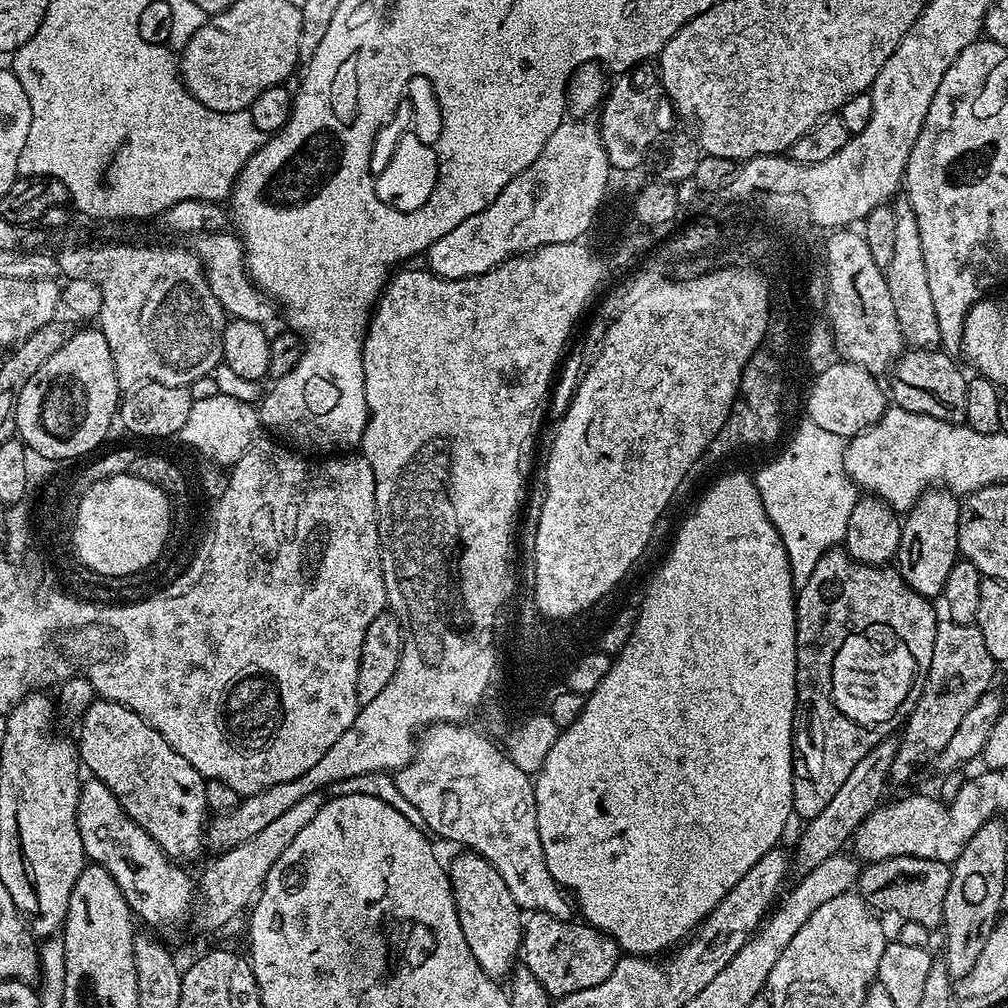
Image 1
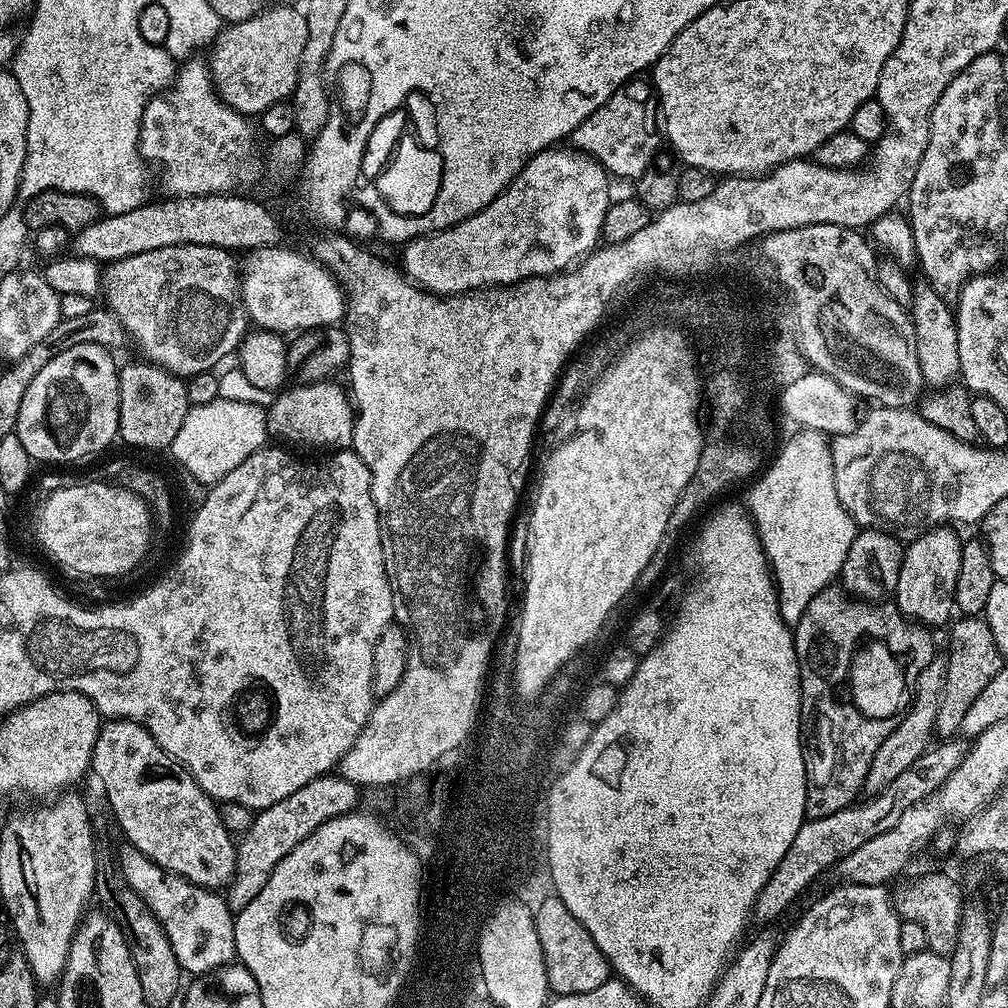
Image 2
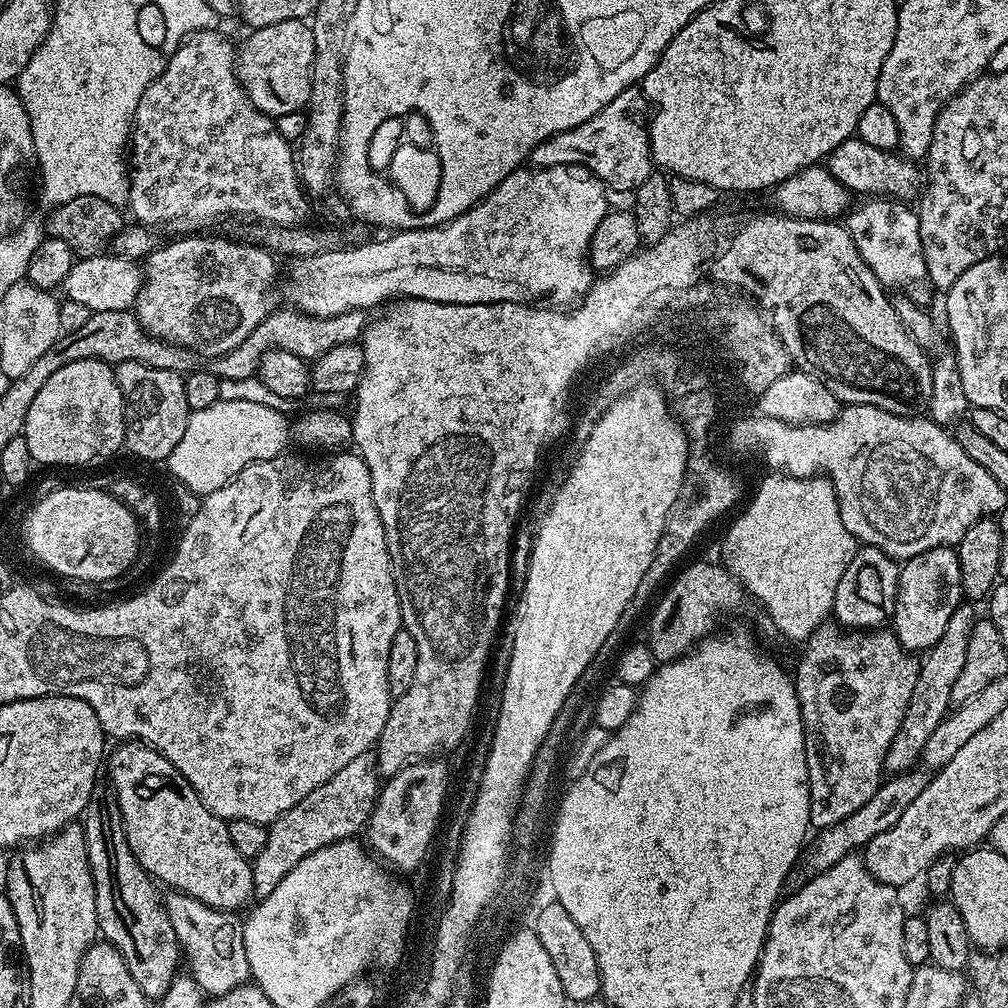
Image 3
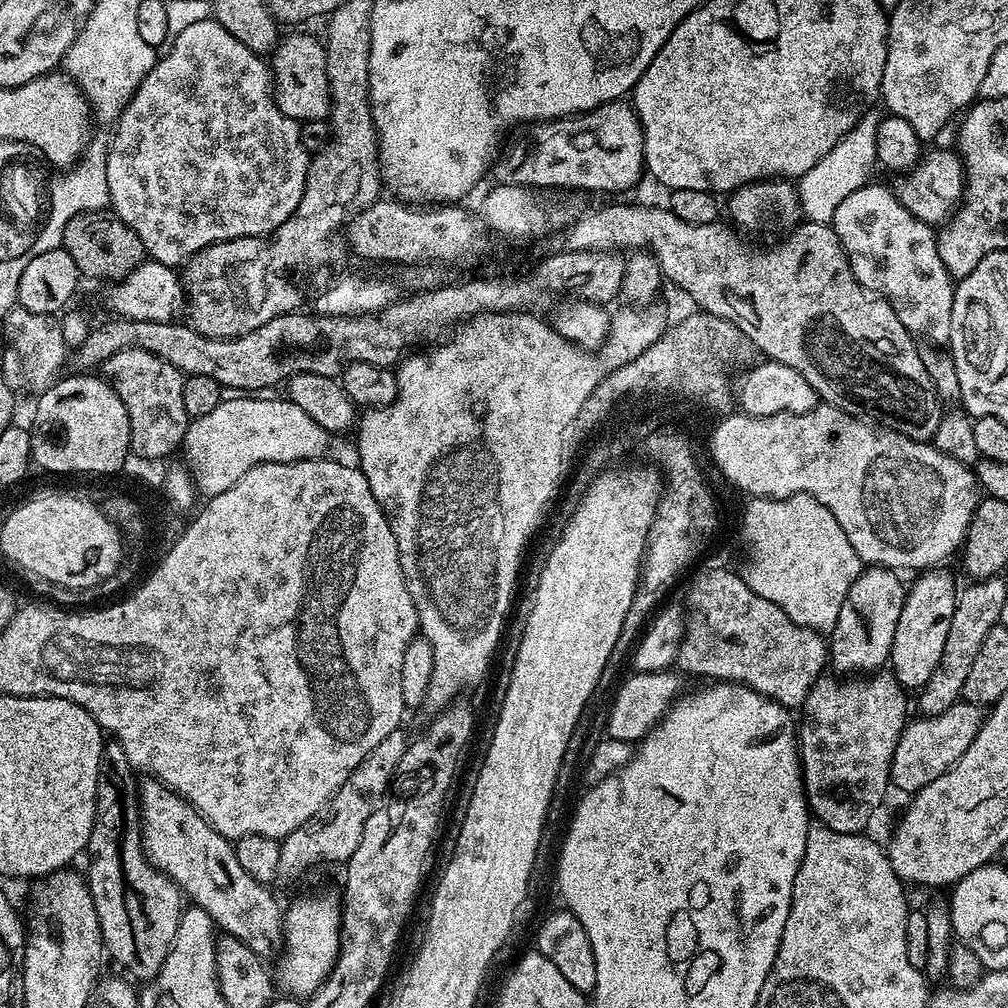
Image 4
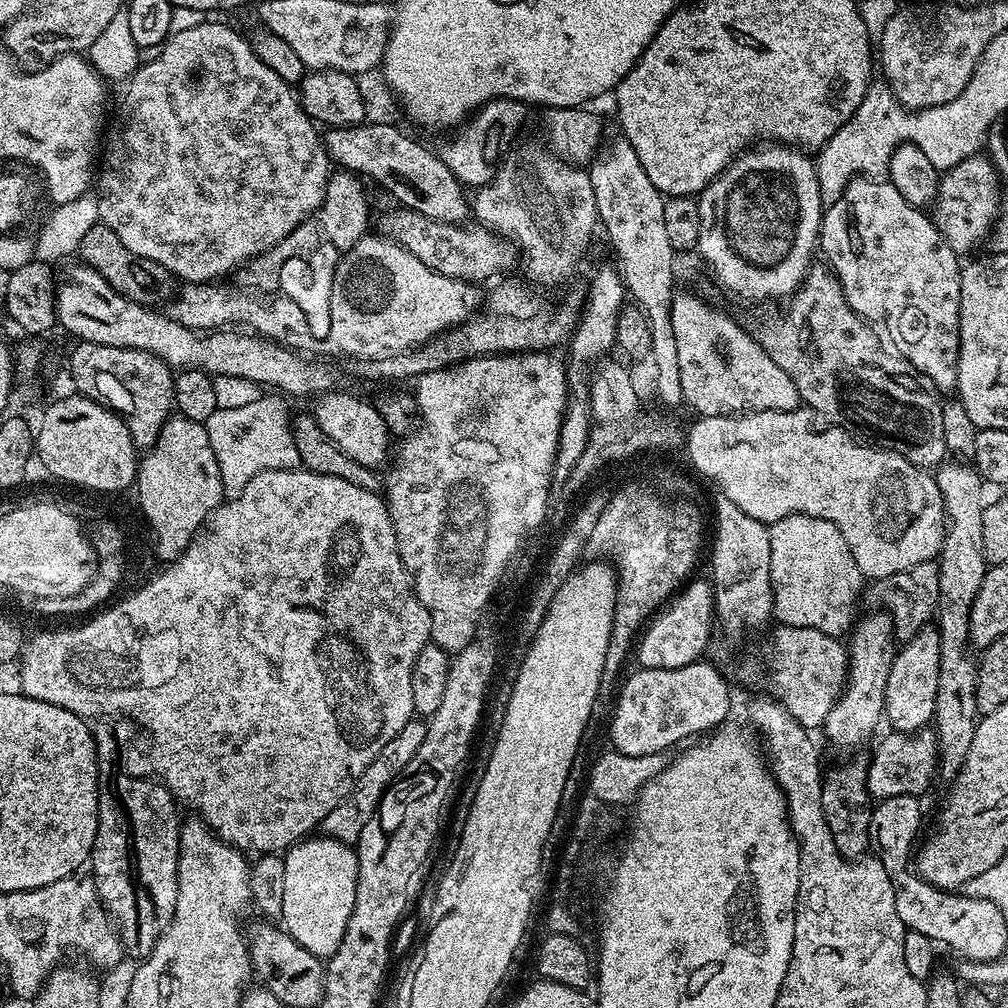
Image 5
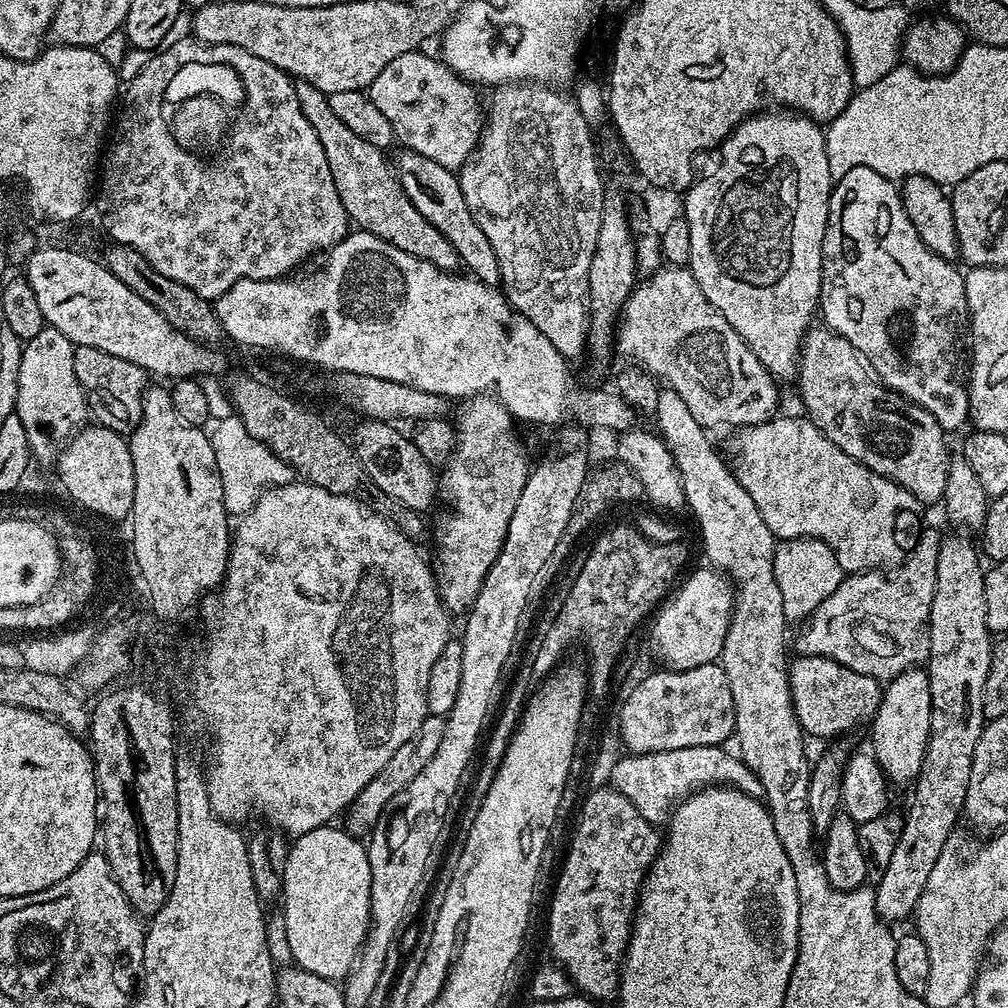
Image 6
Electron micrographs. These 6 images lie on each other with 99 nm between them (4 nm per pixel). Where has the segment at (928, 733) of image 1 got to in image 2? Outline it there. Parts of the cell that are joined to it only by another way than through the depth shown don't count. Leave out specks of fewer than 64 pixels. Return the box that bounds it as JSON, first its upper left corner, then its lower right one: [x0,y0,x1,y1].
[935,616,1002,738]

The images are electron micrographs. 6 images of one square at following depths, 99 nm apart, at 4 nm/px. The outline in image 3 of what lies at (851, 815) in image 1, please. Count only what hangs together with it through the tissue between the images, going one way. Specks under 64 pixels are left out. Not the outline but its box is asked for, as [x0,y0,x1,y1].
[885,602,978,774]

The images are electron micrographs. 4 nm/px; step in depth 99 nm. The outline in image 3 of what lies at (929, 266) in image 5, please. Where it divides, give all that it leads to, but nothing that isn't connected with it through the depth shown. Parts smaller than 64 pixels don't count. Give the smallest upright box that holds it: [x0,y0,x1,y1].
[846,198,934,306]

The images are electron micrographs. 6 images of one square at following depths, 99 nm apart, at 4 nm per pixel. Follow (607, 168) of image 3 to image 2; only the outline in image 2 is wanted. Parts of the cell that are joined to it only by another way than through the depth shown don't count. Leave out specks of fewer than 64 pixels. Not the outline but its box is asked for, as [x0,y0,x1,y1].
[570,78,658,182]

